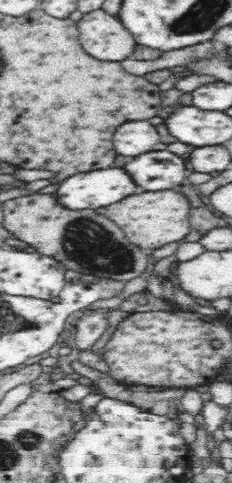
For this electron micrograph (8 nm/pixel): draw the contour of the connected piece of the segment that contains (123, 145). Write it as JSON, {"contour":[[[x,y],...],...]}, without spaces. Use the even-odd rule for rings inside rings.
{"contour":[[[148,120],[127,121],[116,131],[113,145],[118,155],[136,157],[156,149],[160,137]]]}

